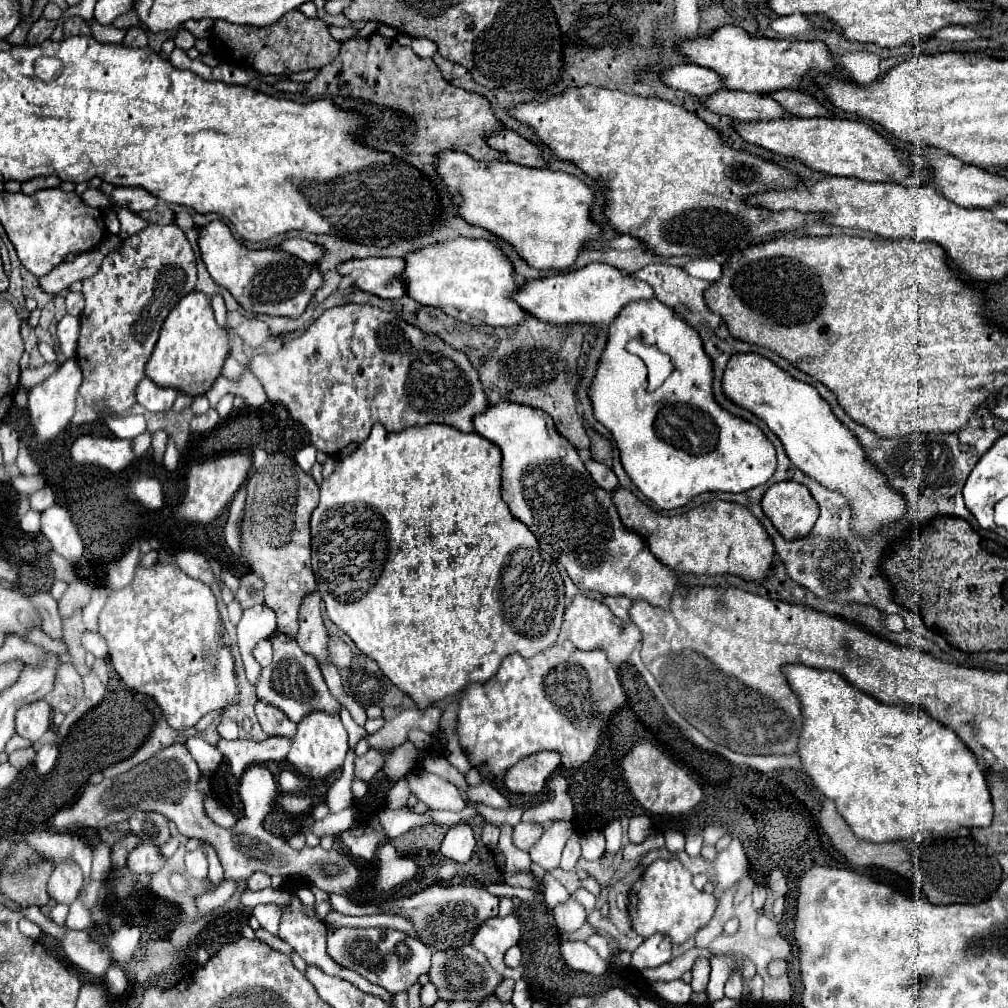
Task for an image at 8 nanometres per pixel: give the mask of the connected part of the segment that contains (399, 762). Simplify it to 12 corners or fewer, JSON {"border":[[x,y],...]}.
{"border":[[404,742],[386,756],[382,772],[398,782],[414,768],[416,746]]}

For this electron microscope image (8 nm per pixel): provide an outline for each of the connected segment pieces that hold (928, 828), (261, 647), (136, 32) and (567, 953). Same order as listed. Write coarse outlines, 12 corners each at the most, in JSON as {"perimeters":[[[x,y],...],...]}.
{"perimeters":[[[784,668],[798,754],[868,842],[994,806],[966,744],[838,672]],[[260,640],[252,656],[260,666],[272,662],[272,642]],[[130,28],[122,44],[128,48],[148,46],[144,28]],[[562,942],[572,970],[600,976],[608,970],[586,942]]]}

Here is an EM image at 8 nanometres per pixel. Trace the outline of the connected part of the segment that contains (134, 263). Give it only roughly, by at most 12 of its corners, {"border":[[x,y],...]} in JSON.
{"border":[[176,224],[82,280],[86,406],[122,416],[170,310],[196,286]]}

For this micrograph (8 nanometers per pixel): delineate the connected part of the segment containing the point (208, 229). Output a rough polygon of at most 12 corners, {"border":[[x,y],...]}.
{"border":[[222,220],[200,228],[212,280],[246,312],[298,318],[314,264],[250,250]]}

